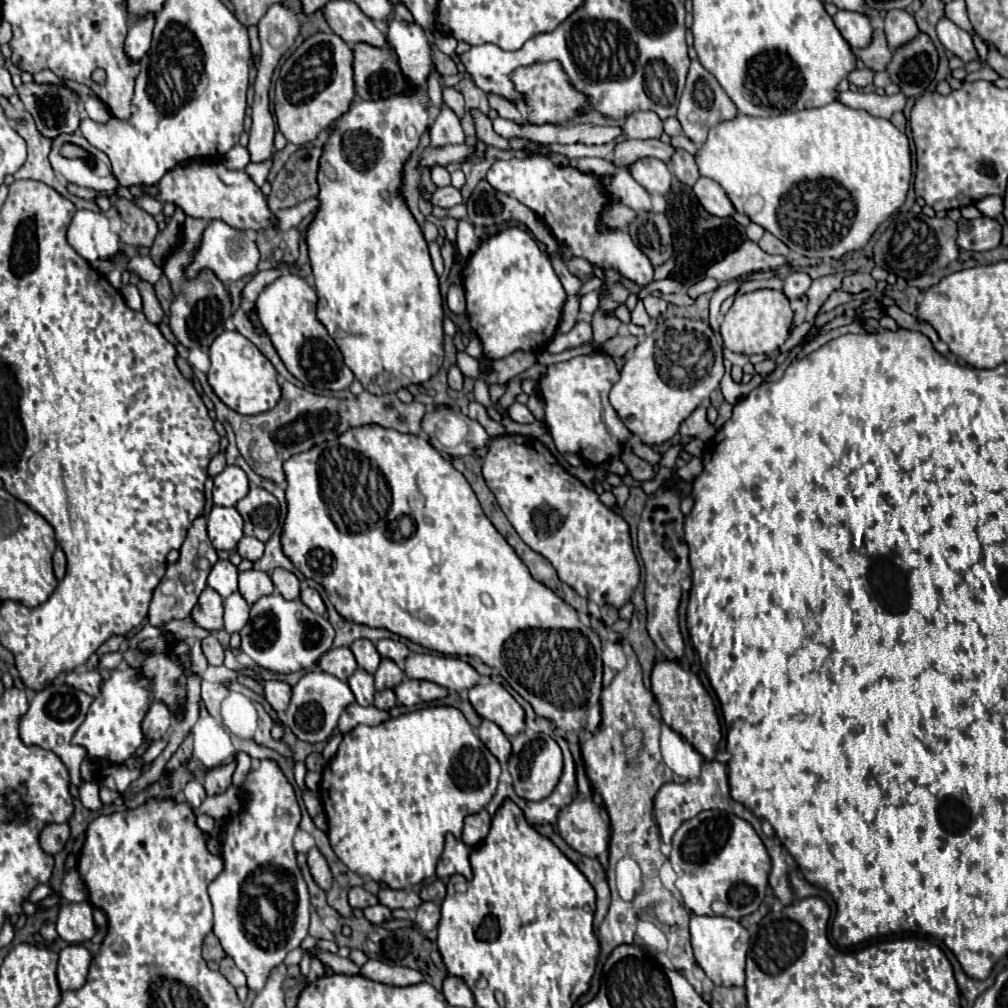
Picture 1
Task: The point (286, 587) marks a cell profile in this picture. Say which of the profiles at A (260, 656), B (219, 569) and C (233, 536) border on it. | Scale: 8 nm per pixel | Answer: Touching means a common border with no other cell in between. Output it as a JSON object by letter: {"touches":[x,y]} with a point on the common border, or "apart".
{"A":{"touches":[284,596]},"B":"apart","C":"apart"}

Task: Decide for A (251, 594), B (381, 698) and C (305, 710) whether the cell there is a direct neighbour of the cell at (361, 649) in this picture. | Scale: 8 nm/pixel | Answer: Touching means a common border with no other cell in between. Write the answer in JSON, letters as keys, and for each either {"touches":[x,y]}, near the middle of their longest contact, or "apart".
{"A":"apart","B":"apart","C":"apart"}

